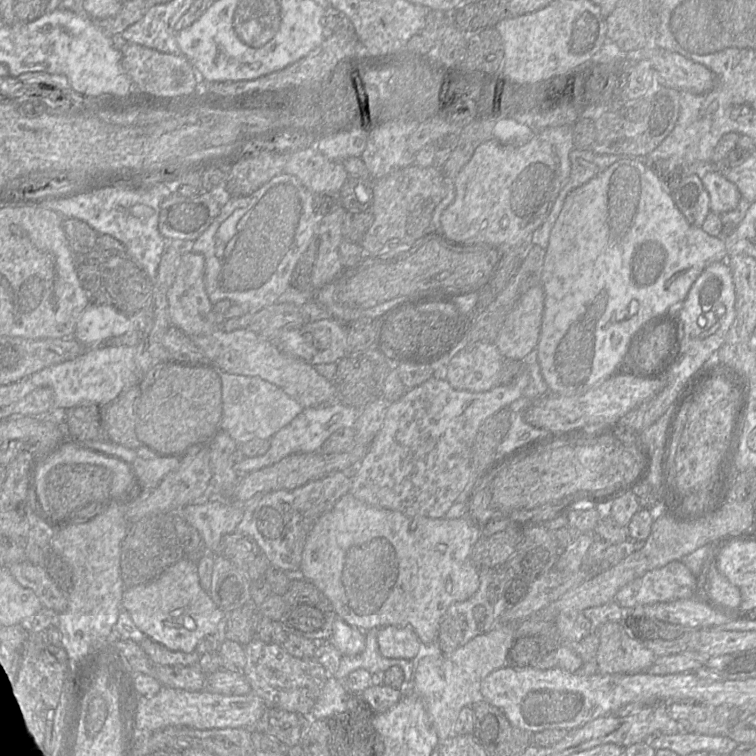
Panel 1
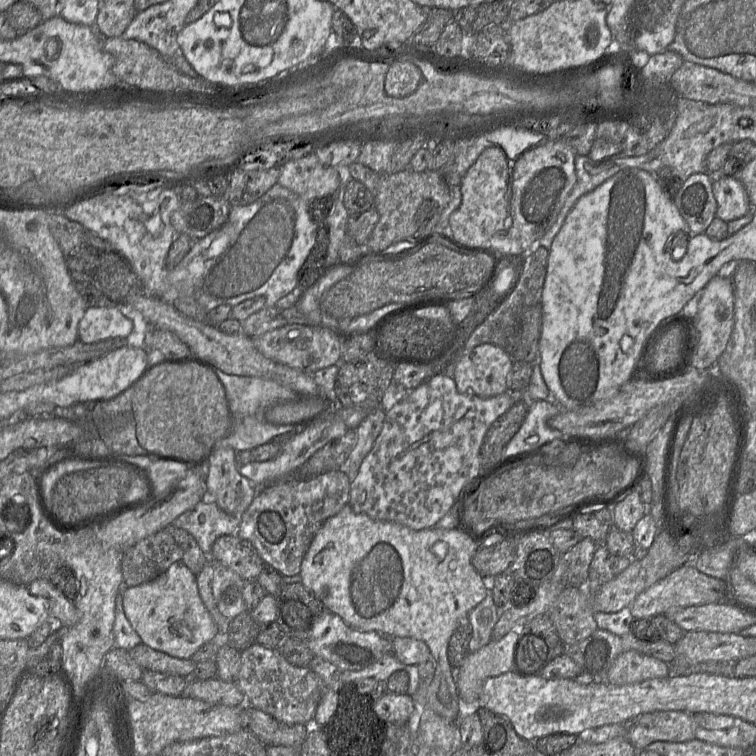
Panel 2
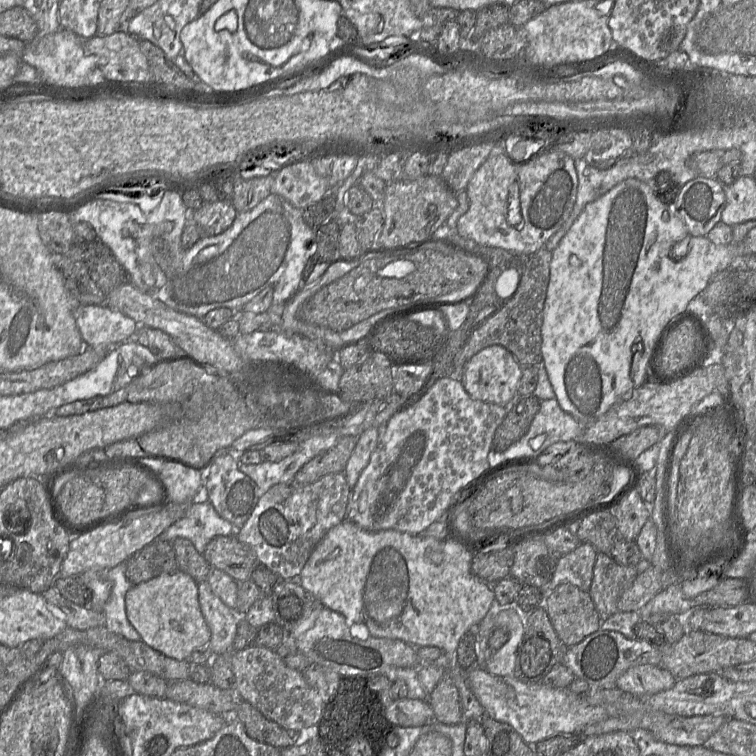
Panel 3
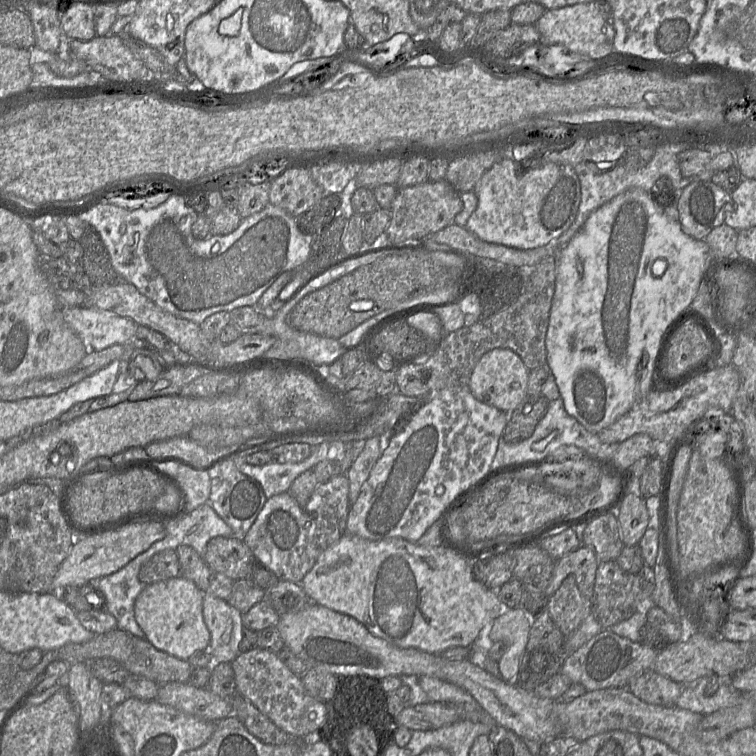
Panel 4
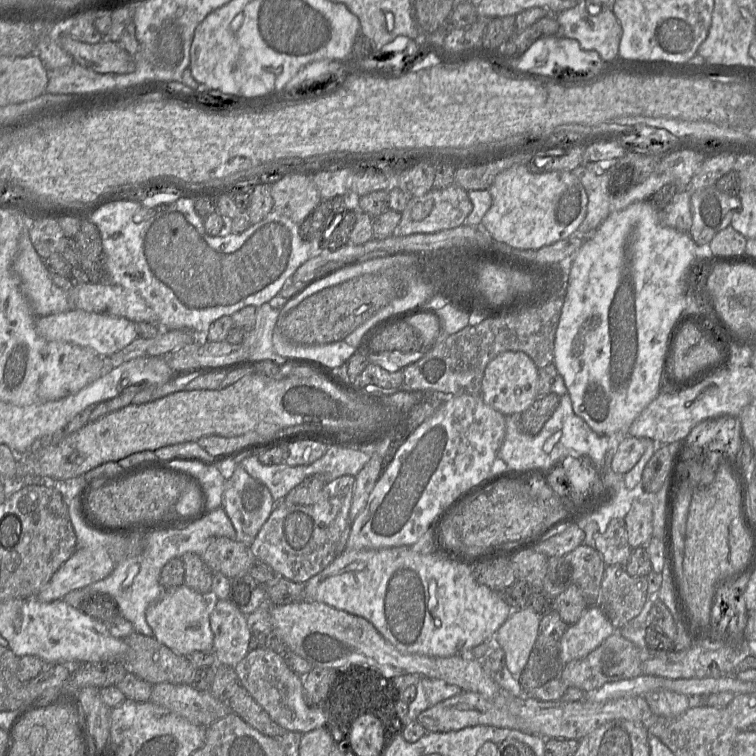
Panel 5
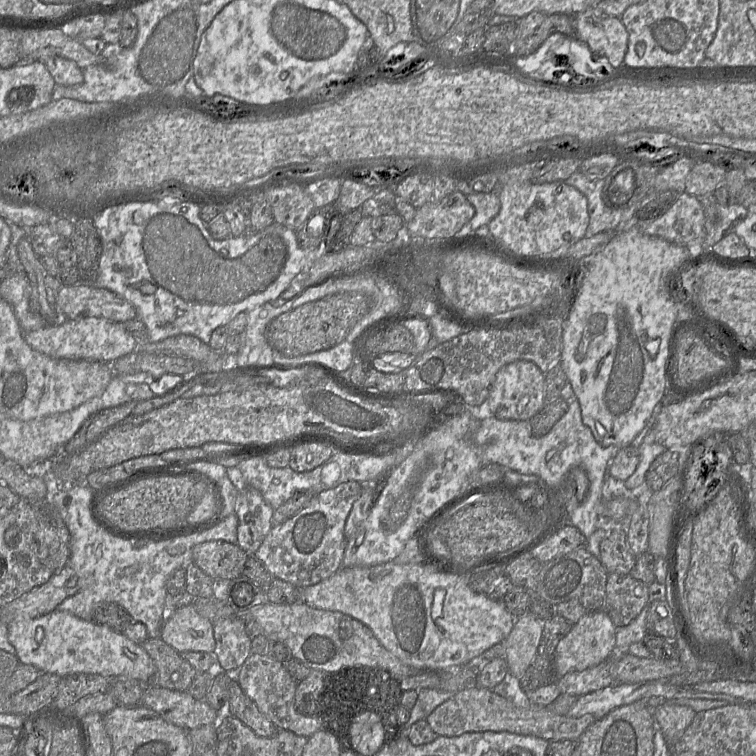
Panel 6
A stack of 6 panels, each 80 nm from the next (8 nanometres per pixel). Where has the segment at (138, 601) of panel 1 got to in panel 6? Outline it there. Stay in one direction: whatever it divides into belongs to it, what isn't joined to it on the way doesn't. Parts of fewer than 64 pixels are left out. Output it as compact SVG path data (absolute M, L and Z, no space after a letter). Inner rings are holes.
M192 604L177 607L161 628L160 638L179 653L205 652L213 654L216 642L213 623L202 617Z

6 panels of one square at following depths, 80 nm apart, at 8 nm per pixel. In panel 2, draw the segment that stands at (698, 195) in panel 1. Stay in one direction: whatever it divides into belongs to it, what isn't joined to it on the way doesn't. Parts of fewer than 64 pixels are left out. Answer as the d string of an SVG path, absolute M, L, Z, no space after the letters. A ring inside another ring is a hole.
M695 173L684 181L673 198L692 234L702 234L716 217L717 202L713 194L713 177Z

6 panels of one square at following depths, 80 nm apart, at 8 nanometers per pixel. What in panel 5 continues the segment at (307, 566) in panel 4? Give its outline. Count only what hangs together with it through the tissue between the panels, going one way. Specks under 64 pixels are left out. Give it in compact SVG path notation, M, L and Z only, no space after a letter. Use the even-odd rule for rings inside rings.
M343 475L326 482L320 497L311 505L277 502L249 547L251 555L270 565L281 577L305 584L346 549L354 484L354 476Z

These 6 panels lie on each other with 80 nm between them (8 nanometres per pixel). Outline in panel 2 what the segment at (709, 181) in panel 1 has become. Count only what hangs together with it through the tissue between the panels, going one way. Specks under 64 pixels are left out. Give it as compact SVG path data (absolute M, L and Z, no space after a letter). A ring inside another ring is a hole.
M714 176L712 189L717 202L716 217L724 222L741 218L749 211L748 194L737 177Z

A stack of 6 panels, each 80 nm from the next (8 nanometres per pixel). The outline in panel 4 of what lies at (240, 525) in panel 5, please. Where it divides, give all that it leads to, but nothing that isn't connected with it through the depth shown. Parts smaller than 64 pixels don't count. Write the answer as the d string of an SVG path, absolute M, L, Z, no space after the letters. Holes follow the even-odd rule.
M232 459L225 460L209 469L209 473L211 477L211 491L208 503L232 528L233 535L243 540L267 501L267 496L261 484L241 473Z

